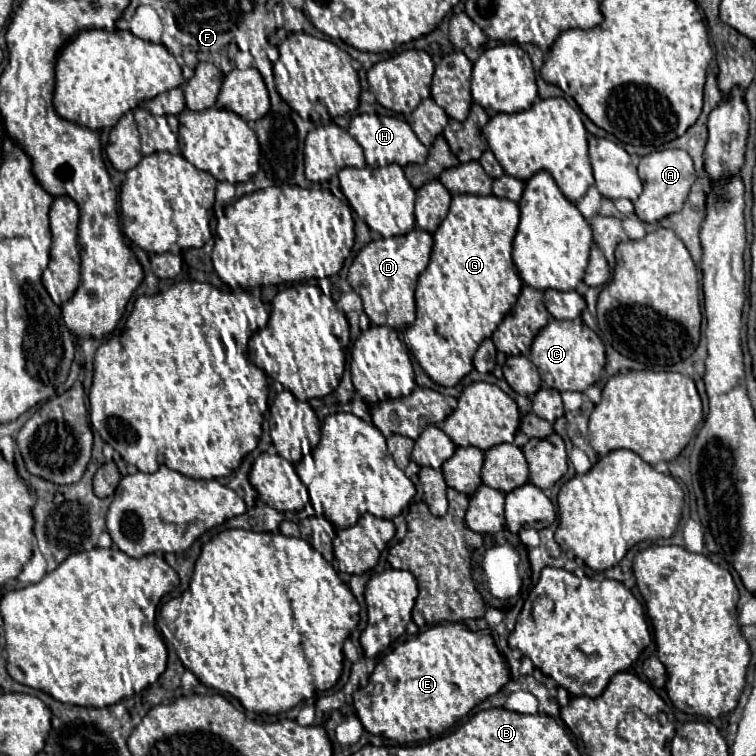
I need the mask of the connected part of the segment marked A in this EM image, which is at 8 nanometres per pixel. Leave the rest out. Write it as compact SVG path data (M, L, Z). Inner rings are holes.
M662 150L662 152L652 152L648 156L642 156L638 164L638 174L642 178L644 192L634 202L634 208L636 208L636 216L646 224L656 224L668 214L682 210L682 206L686 204L690 186L696 180L692 158L684 150Z

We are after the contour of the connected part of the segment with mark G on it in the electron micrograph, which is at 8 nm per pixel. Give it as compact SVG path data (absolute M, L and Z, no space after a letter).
M460 194L452 198L450 212L434 232L434 248L428 268L420 274L416 286L416 322L404 330L404 342L414 354L422 370L440 386L456 386L470 374L472 356L480 342L490 338L502 318L512 310L522 290L522 280L512 262L512 240L520 222L518 204L498 196L472 196Z

